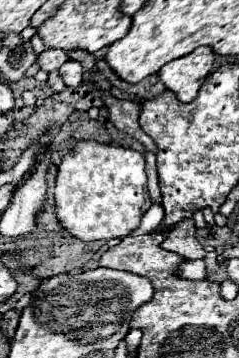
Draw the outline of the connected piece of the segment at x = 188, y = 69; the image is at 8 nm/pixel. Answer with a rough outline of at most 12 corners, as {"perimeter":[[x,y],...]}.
{"perimeter":[[211,47],[163,65],[163,85],[189,103],[213,71]]}

